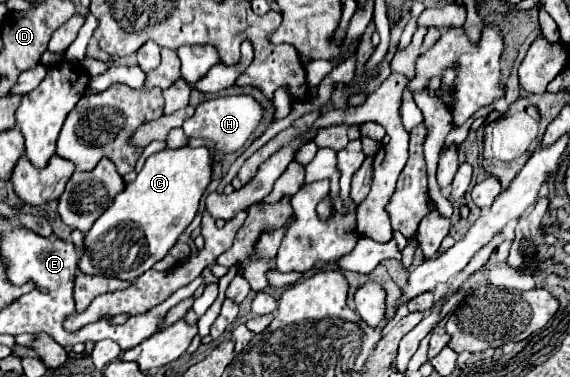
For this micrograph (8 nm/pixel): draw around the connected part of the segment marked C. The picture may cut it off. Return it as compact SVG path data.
M207 147L163 149L151 155L137 179L113 199L111 207L85 233L85 253L79 259L79 269L87 275L115 277L133 281L161 261L175 245L185 227L193 221L199 209L201 193L211 179L213 159Z

